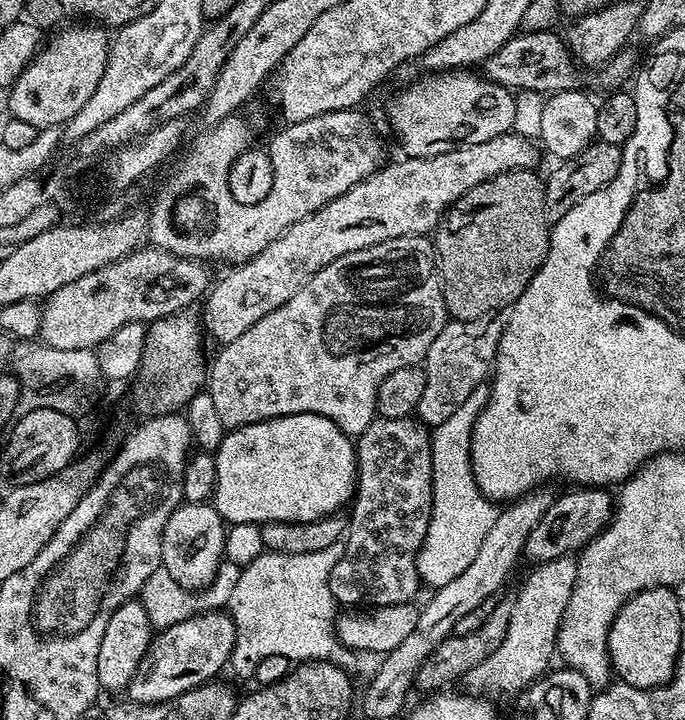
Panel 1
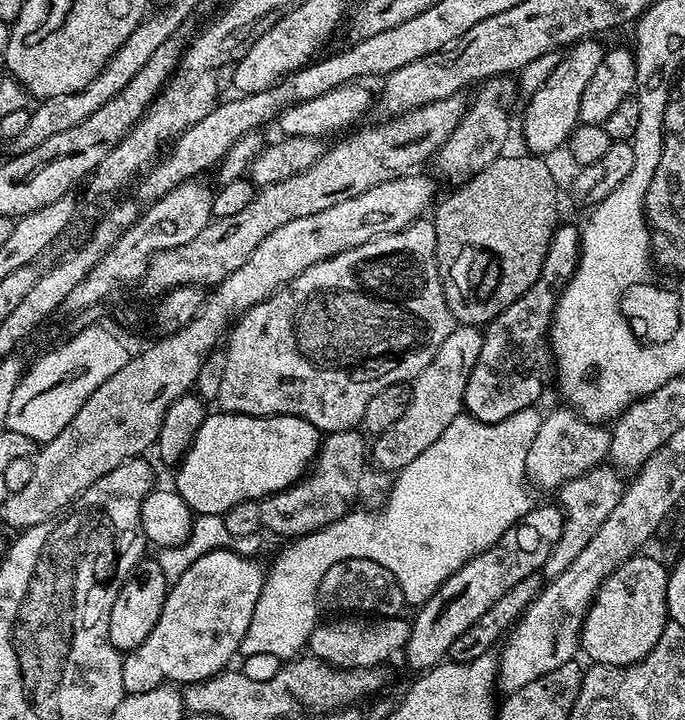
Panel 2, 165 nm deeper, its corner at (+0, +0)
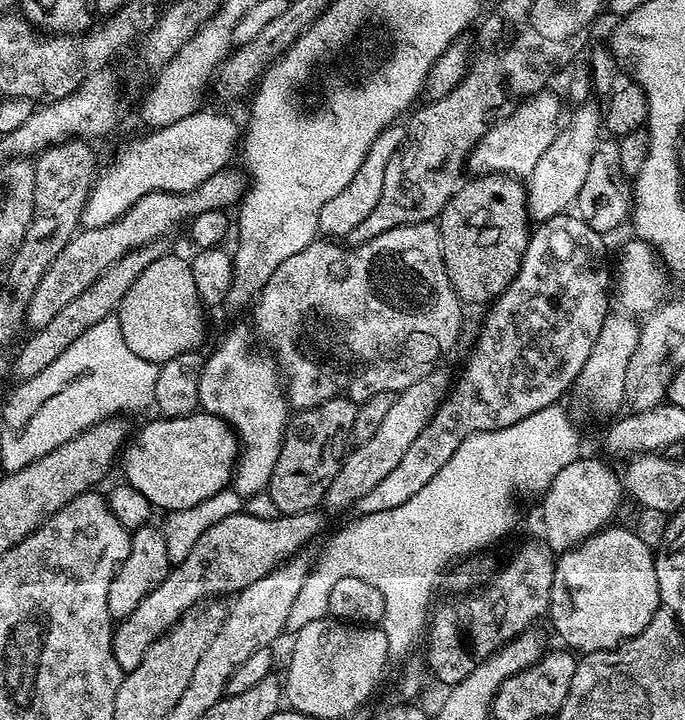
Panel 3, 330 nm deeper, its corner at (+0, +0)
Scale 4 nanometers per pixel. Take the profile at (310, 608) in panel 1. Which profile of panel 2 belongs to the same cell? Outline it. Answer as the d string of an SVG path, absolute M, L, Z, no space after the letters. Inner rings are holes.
M535 407L518 410L510 414L510 418L493 424L478 422L472 416L461 414L450 422L450 426L446 426L446 430L442 430L438 442L422 450L410 466L395 473L396 485L381 512L353 510L338 518L338 522L330 522L330 526L293 539L289 543L292 545L282 549L272 568L270 564L267 569L262 592L254 606L254 618L250 618L250 630L246 630L246 638L240 643L240 652L244 656L274 654L281 662L301 655L309 647L312 631L318 623L318 586L326 570L330 570L330 566L338 566L338 562L343 560L362 558L390 565L409 605L419 606L429 600L438 586L454 574L454 570L466 566L470 558L494 546L494 542L498 542L512 524L533 508L534 500L528 497L530 481L526 474L526 454L530 450L530 442L534 442L534 434L538 434L542 419L541 413L536 411Z

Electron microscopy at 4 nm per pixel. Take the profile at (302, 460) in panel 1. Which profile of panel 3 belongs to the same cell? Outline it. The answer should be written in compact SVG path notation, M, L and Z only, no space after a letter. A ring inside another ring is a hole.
M197 410L190 416L155 419L142 425L136 437L134 432L122 449L123 479L143 494L153 509L161 508L164 514L190 510L231 485L241 447L236 431L221 416Z

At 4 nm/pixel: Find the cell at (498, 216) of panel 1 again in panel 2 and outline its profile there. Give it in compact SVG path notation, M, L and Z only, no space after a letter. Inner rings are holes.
M501 154L481 172L473 172L459 185L461 188L457 192L450 193L441 204L439 201L434 208L434 213L436 212L436 216L434 215L436 265L440 271L440 281L446 298L446 306L450 310L453 321L460 326L486 326L498 314L502 314L502 310L506 310L506 306L518 302L518 298L522 298L522 294L526 294L526 290L530 290L530 286L534 286L534 282L538 282L538 278L542 274L542 266L546 262L546 254L550 250L552 235L556 233L558 227L558 219L556 220L556 184L552 181L552 172L548 169L547 162L544 161L547 159L540 154L508 155Z

